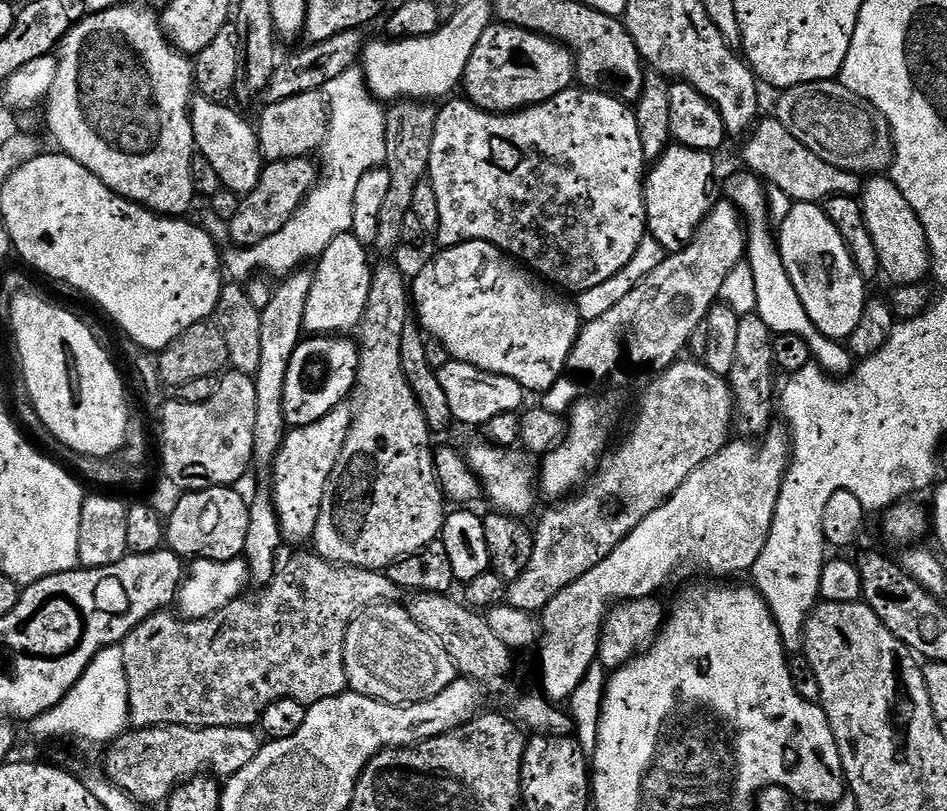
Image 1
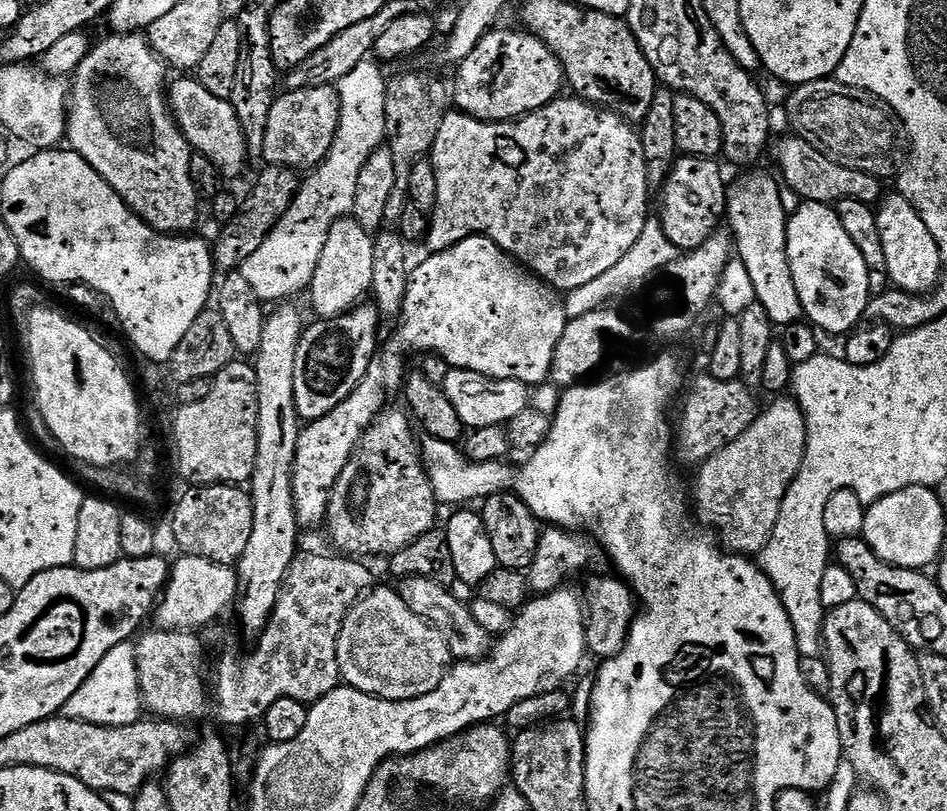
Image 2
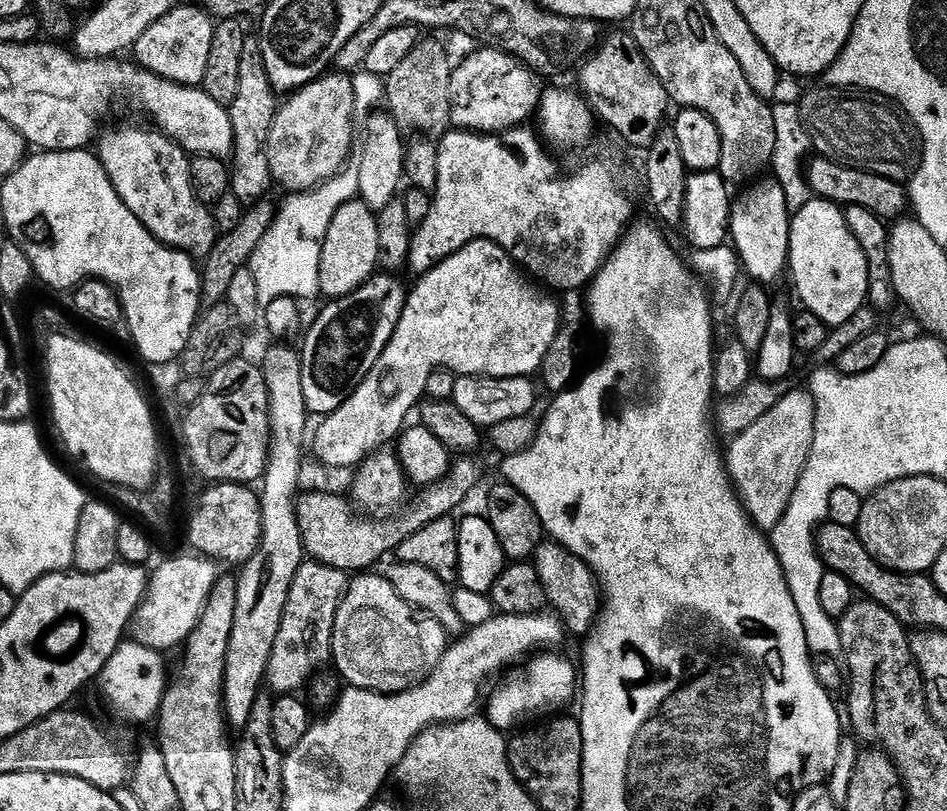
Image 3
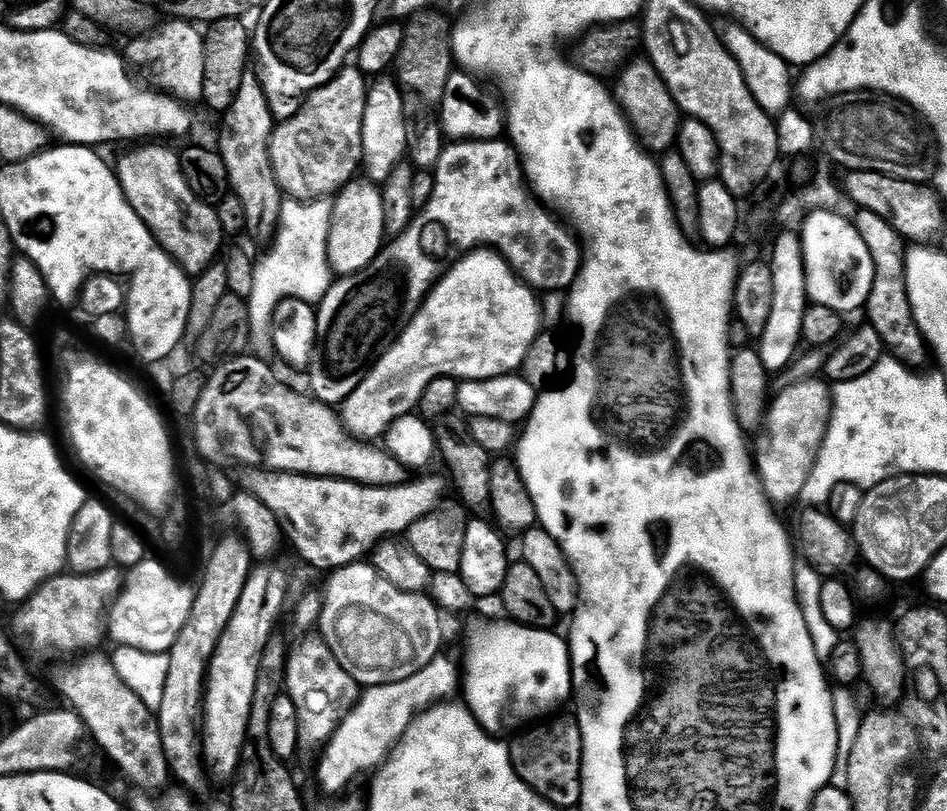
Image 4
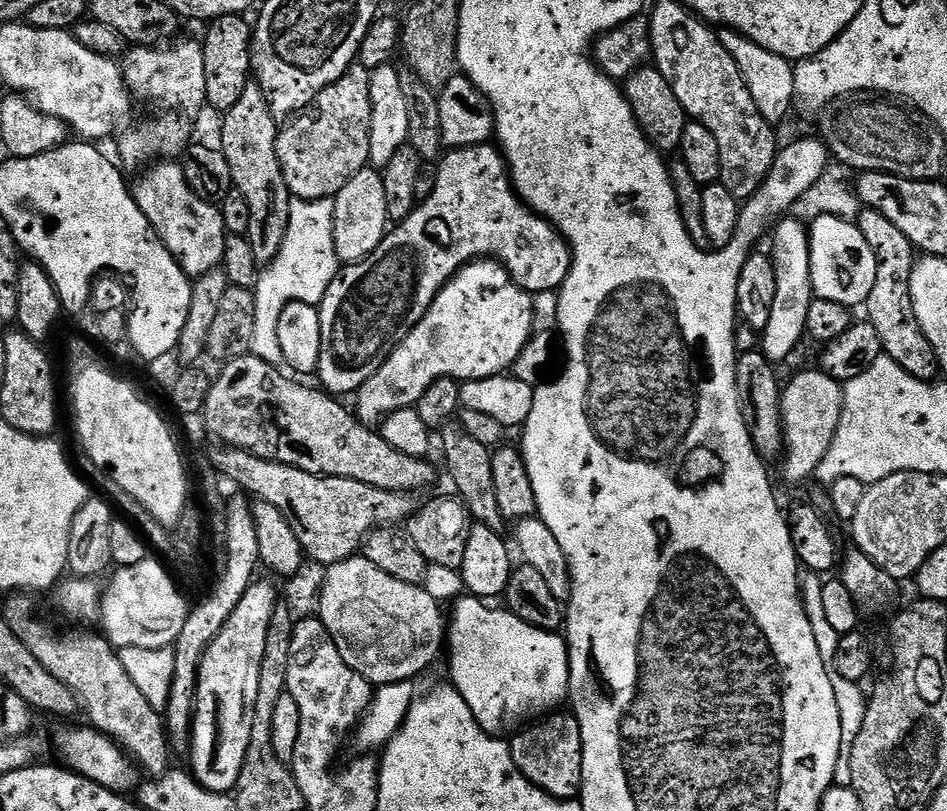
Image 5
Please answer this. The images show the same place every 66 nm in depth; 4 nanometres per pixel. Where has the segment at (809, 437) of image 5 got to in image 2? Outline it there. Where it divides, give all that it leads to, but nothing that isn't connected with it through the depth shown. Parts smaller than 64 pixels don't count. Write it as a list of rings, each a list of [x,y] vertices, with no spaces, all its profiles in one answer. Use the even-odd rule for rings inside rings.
[[[776,398],[768,409],[757,415],[755,422],[734,442],[730,442],[718,454],[699,465],[696,476],[696,508],[704,516],[716,519],[715,531],[723,547],[732,554],[759,554],[764,551],[769,534],[778,522],[782,510],[782,498],[794,482],[806,454],[806,418],[795,399]]]

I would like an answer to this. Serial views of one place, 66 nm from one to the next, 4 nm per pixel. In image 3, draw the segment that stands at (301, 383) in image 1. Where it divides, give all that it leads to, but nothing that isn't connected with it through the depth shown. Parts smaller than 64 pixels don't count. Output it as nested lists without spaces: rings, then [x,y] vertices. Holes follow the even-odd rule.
[[[373,274],[358,290],[345,296],[329,299],[328,304],[316,316],[316,321],[303,333],[304,348],[299,349],[302,366],[302,394],[313,417],[323,418],[353,392],[374,370],[374,362],[386,350],[398,318],[402,318],[409,289],[392,274]]]

